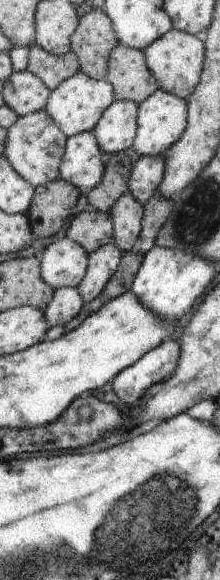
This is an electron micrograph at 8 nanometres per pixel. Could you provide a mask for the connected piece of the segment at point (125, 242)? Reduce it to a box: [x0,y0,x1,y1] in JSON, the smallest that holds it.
[110,191,145,252]

